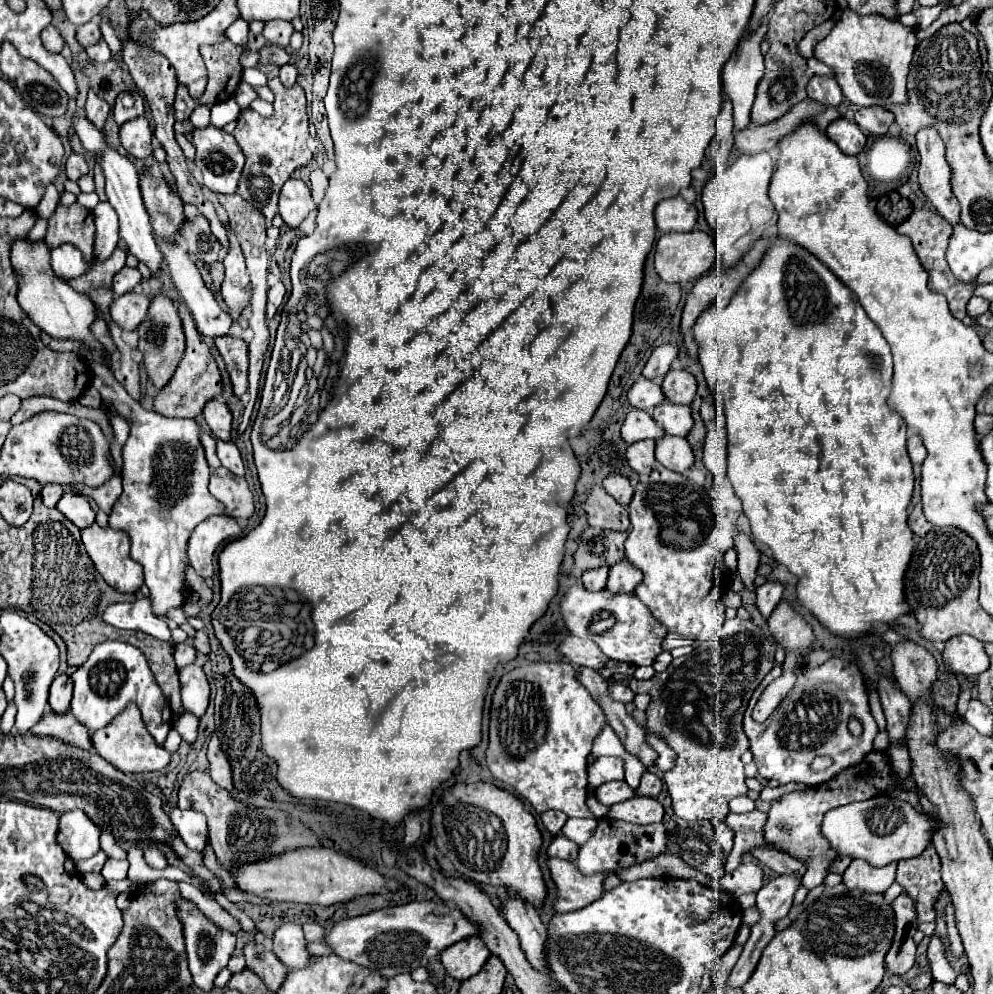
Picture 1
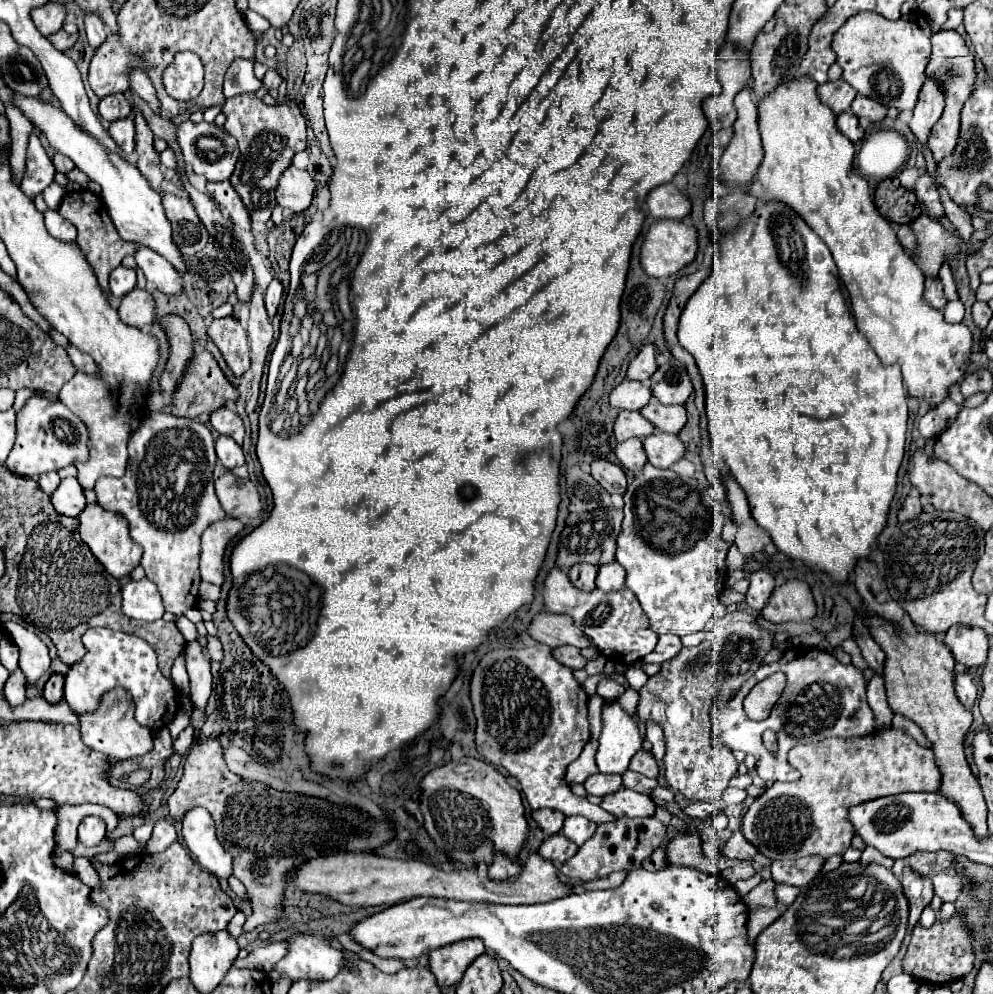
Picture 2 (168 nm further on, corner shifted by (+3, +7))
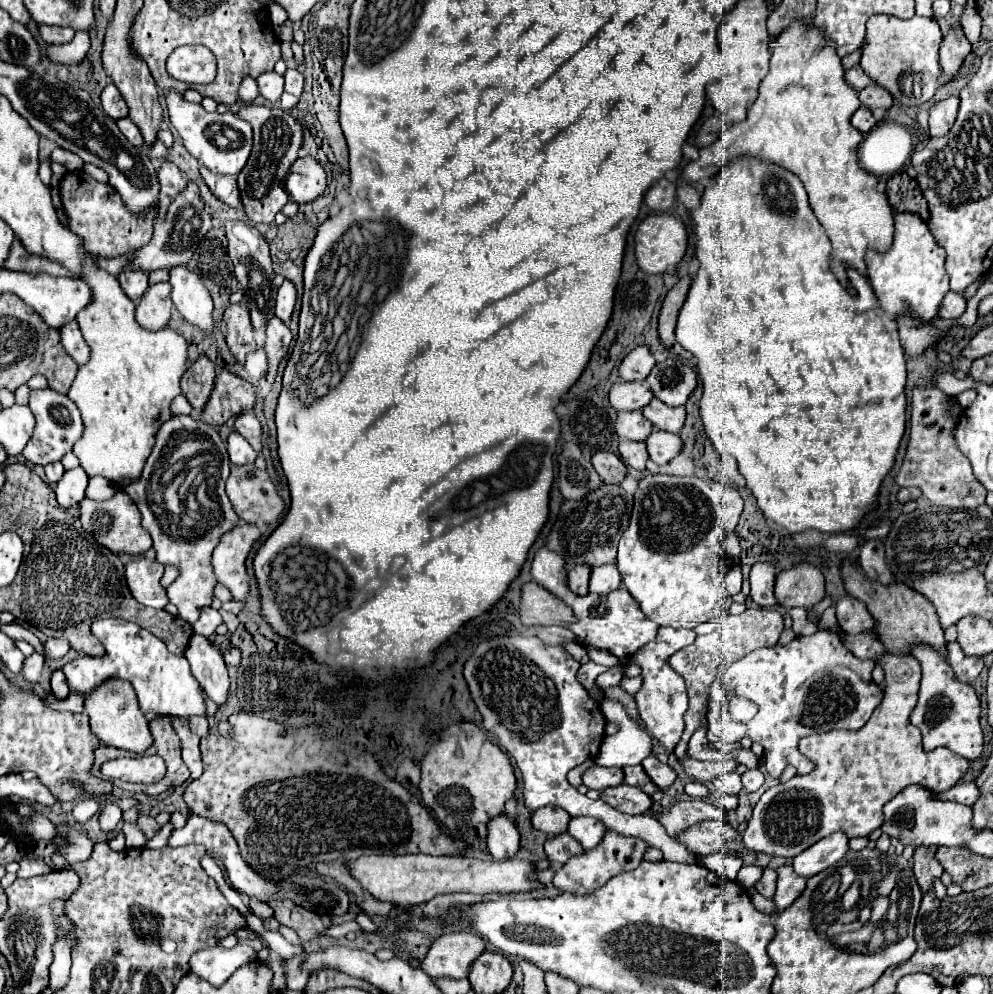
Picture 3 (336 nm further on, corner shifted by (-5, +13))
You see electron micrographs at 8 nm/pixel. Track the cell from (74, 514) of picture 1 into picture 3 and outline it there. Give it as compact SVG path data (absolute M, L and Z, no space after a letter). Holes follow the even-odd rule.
M80 466L64 472L62 480L54 488L58 504L64 508L78 506L86 498L86 486L88 486L88 474Z

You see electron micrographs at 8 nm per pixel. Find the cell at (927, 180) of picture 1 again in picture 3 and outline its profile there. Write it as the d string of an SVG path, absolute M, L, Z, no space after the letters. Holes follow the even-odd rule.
M954 28L948 36L944 36L944 40L940 44L942 74L948 76L950 80L956 78L956 74L960 72L960 68L966 60L966 54L970 54L970 50L972 50L972 46L960 28Z

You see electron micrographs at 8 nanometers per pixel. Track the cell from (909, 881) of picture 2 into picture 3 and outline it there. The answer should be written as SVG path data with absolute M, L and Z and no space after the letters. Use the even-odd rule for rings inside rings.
M928 846L928 848L916 848L912 862L914 862L914 876L918 880L918 886L922 890L922 894L928 892L928 888L934 886L934 882L942 876L944 868L940 866L940 862L936 860L936 846Z

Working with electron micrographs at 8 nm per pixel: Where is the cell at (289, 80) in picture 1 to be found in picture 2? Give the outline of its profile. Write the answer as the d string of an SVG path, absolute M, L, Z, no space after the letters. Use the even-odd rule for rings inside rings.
M268 70L266 76L262 78L262 84L266 90L276 90L282 84L282 76L276 70Z

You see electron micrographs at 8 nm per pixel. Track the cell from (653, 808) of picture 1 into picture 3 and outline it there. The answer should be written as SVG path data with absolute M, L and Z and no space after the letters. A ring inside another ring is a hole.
M628 784L602 790L600 798L612 808L626 812L626 814L644 814L644 812L650 812L650 808L654 806L654 800L646 792Z

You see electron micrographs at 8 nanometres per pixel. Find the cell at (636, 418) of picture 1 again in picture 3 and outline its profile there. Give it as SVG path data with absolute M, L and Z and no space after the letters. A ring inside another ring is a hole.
M618 412L616 434L622 440L646 440L654 430L652 422L642 412Z

